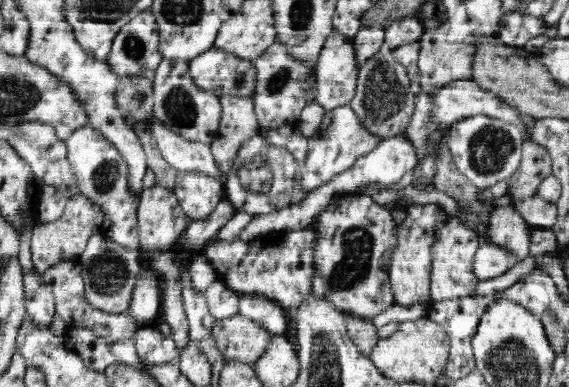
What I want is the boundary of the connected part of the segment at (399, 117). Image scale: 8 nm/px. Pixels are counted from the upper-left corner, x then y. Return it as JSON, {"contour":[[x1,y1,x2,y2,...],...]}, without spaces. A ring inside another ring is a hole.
{"contour":[[384,47,384,50,375,55,360,68,355,94,349,105,361,124,382,142,387,138,406,134,406,128,415,110,416,94,410,87,405,67,393,59,392,48]]}

